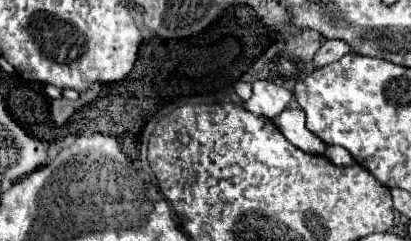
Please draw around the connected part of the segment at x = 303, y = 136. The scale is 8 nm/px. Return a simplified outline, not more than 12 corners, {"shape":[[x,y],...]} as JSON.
{"shape":[[301,109],[273,123],[301,151],[323,155],[327,145],[305,127]]}

